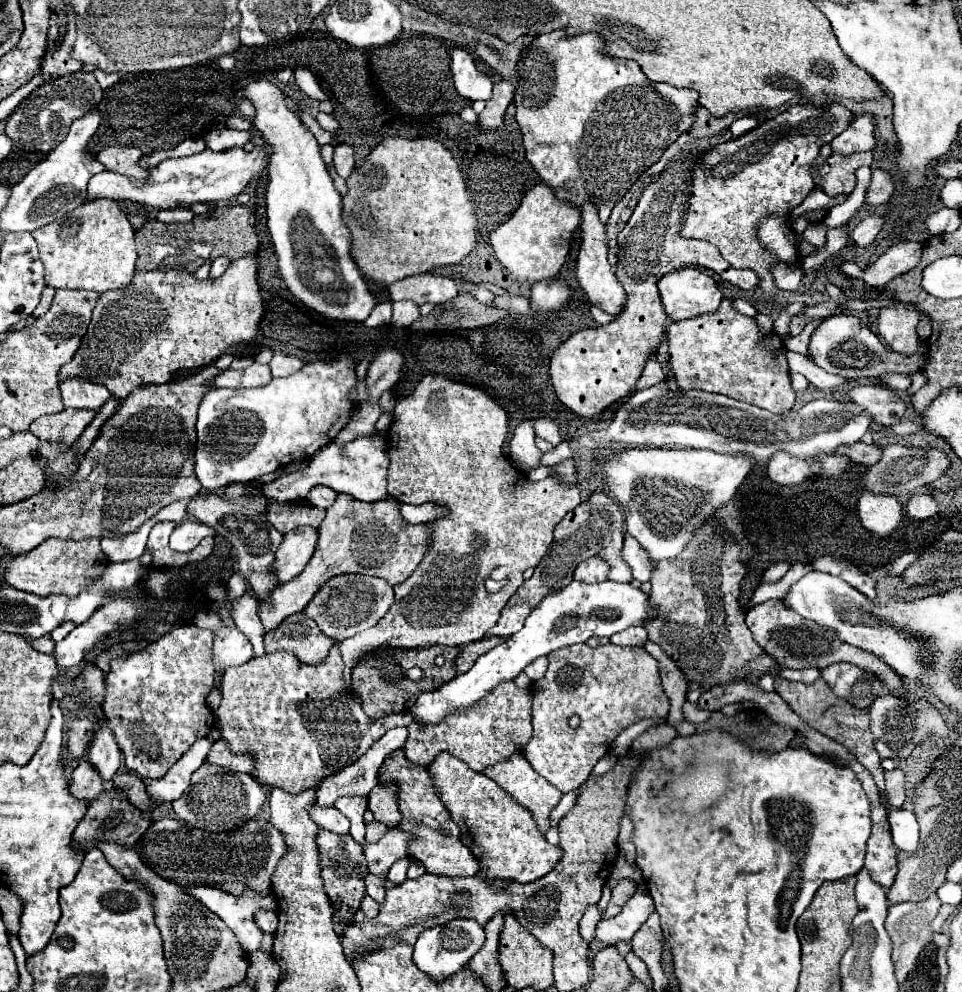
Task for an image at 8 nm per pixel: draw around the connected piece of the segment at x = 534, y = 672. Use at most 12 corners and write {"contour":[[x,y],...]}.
{"contour":[[547,656],[537,658],[523,670],[533,682],[543,678]]}

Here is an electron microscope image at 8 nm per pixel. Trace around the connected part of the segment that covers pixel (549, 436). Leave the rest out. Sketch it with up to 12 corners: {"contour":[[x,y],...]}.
{"contour":[[547,416],[533,422],[533,430],[539,438],[561,444],[557,424]]}

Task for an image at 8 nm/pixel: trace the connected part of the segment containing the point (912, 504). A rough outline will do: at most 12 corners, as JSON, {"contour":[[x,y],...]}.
{"contour":[[913,494],[905,512],[915,520],[927,520],[939,512],[931,494]]}

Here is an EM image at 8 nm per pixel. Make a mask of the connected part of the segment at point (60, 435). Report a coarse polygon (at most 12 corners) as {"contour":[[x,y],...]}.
{"contour":[[63,410],[29,428],[39,440],[73,444],[99,410]]}

